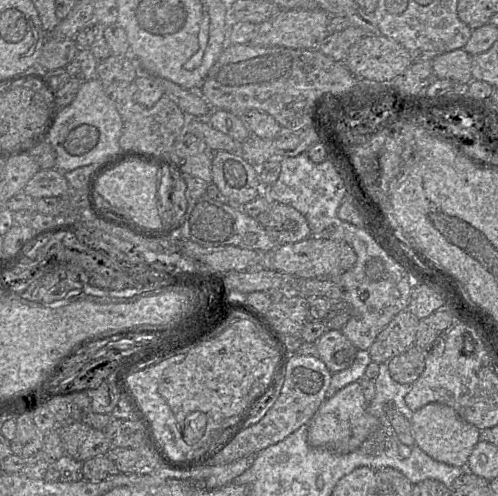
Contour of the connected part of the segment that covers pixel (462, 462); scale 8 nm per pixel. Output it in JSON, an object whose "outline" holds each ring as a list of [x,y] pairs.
{"outline":[[[428,403],[414,412],[410,423],[416,445],[434,460],[448,465],[466,468],[474,446],[480,441],[481,430],[446,404]]]}

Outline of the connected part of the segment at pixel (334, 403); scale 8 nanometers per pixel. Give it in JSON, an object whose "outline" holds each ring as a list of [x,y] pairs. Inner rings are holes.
{"outline":[[[358,382],[346,385],[325,399],[308,423],[308,443],[314,447],[327,447],[337,453],[358,449],[380,426],[379,420],[367,411],[367,404]]]}

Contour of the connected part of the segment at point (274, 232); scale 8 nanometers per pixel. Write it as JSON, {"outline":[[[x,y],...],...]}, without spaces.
{"outline":[[[271,201],[270,207],[256,220],[280,244],[299,242],[311,236],[307,219],[290,205]]]}

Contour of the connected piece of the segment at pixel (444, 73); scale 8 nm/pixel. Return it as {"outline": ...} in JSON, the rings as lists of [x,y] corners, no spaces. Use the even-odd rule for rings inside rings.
{"outline":[[[464,49],[443,53],[432,59],[437,79],[450,79],[459,85],[468,85],[472,80],[471,58]]]}

